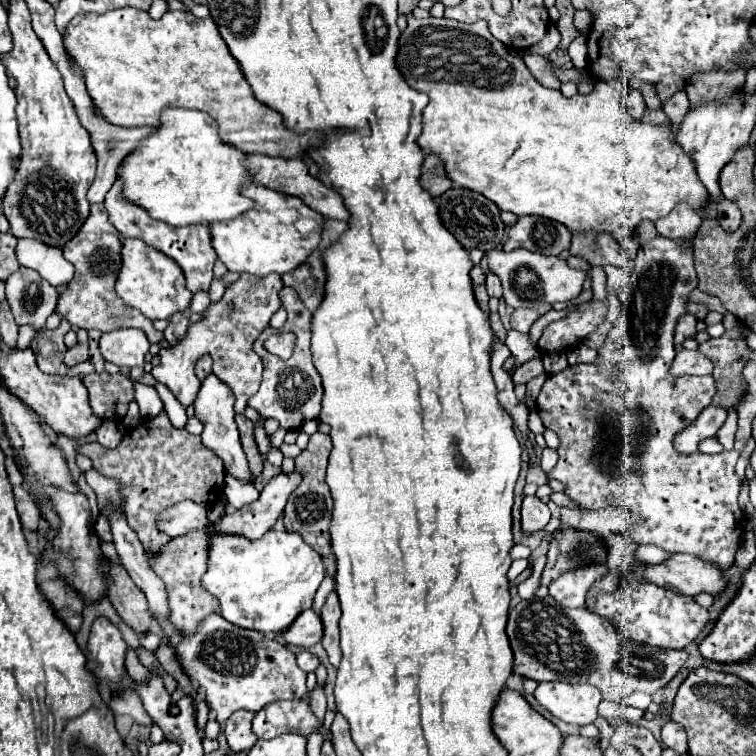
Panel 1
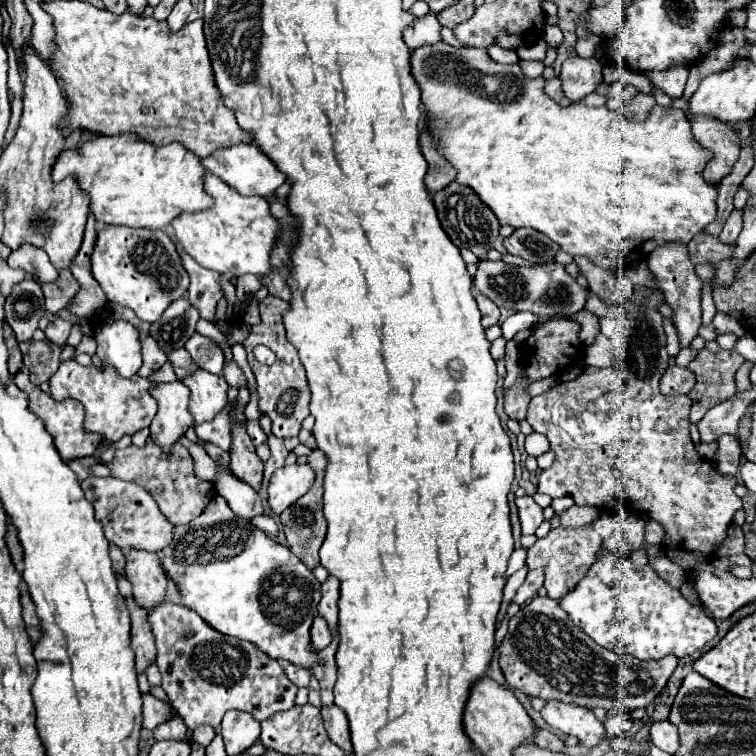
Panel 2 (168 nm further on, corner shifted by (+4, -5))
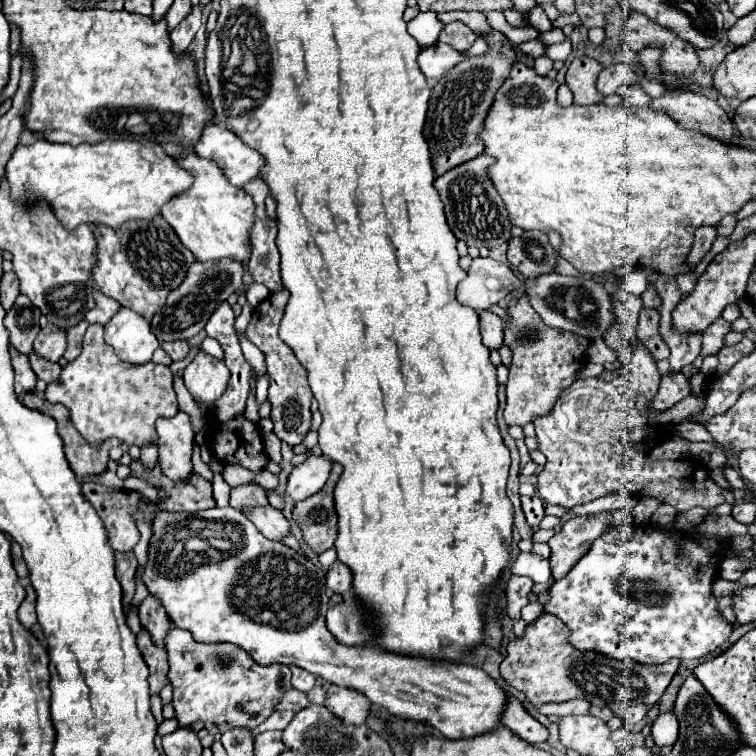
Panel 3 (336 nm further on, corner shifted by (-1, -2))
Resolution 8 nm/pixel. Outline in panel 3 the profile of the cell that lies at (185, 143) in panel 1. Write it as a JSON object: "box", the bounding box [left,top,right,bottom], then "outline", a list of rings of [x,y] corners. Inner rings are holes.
{"box":[6,140,194,230],"outline":[[[36,140],[28,146],[18,144],[6,164],[6,178],[10,182],[14,200],[46,200],[54,208],[56,218],[70,230],[84,222],[120,228],[120,224],[128,220],[152,220],[160,214],[160,208],[168,204],[168,200],[176,198],[180,192],[186,192],[186,188],[194,184],[194,176],[188,170],[180,168],[178,160],[168,156],[160,144],[132,140],[104,140],[96,146],[82,142],[76,148],[48,140]]]}

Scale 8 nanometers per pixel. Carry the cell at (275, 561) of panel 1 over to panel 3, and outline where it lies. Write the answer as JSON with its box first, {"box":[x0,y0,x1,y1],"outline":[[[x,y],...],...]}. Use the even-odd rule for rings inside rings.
{"box":[144,506,508,740],"outline":[[[230,506],[226,508],[212,508],[212,510],[204,510],[204,512],[196,512],[196,514],[168,514],[168,512],[158,512],[158,516],[152,520],[152,540],[150,540],[150,558],[148,558],[148,564],[146,564],[146,570],[144,570],[144,582],[150,590],[150,594],[158,596],[160,602],[166,606],[166,612],[170,616],[170,620],[178,626],[178,628],[184,628],[184,630],[190,630],[194,640],[198,642],[232,642],[232,644],[238,644],[240,648],[244,648],[258,664],[286,664],[286,666],[300,666],[304,670],[308,670],[310,674],[314,676],[320,676],[332,684],[338,684],[338,686],[348,686],[348,688],[354,688],[358,692],[362,692],[364,696],[368,696],[372,700],[372,704],[388,710],[392,716],[396,718],[402,718],[404,720],[426,720],[432,728],[436,728],[442,736],[446,738],[452,738],[452,740],[460,740],[460,738],[474,738],[474,736],[480,736],[480,734],[486,734],[486,732],[492,732],[500,726],[500,720],[502,720],[502,714],[504,714],[504,706],[508,704],[508,692],[492,678],[488,676],[484,670],[480,668],[474,668],[470,664],[464,664],[464,662],[432,662],[432,660],[424,660],[424,658],[410,658],[410,656],[400,656],[400,654],[392,654],[392,652],[386,652],[378,646],[342,646],[334,640],[334,636],[326,630],[326,624],[324,624],[324,616],[326,616],[326,610],[332,606],[330,604],[330,592],[326,588],[326,574],[324,570],[320,570],[316,564],[312,564],[306,556],[298,554],[296,550],[284,546],[282,542],[276,542],[276,540],[268,540],[266,536],[262,536],[256,526],[244,516],[244,512],[240,510],[234,510]]]}

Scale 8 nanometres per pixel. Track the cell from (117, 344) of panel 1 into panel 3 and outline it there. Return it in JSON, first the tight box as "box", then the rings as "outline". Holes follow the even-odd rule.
{"box":[104,308,160,364],"outline":[[[122,308],[104,326],[104,340],[114,348],[116,356],[128,364],[146,364],[152,360],[154,350],[160,346],[152,334],[150,322],[130,308]]]}

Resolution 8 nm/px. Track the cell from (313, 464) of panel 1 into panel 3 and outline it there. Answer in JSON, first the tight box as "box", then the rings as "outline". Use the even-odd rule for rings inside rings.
{"box":[292,462,342,554],"outline":[[[334,462],[326,486],[320,492],[316,492],[314,496],[298,502],[292,510],[292,518],[300,526],[304,542],[316,554],[322,554],[328,548],[332,548],[334,540],[336,540],[338,516],[334,510],[332,490],[334,490],[340,474],[342,474],[342,466],[338,462]]]}

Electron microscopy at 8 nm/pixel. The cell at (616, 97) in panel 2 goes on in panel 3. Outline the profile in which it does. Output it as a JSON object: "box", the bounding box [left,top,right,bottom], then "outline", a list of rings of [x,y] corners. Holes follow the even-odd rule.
{"box":[596,64,638,96],"outline":[[[612,64],[600,72],[596,86],[604,96],[608,96],[608,94],[616,94],[626,84],[636,82],[638,82],[638,76],[632,72],[632,68],[628,64]]]}

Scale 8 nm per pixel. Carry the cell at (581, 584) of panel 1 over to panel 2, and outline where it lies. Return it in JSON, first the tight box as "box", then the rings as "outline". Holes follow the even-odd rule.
{"box":[527,513,619,599],"outline":[[[601,513],[593,523],[577,529],[567,529],[567,527],[557,527],[551,529],[551,533],[543,539],[537,539],[535,545],[529,549],[527,555],[527,565],[529,570],[540,568],[545,571],[545,589],[551,599],[561,599],[563,593],[571,591],[575,583],[587,573],[587,567],[591,567],[591,561],[595,561],[595,553],[599,551],[601,543],[619,529],[617,519],[613,519],[607,513]]]}

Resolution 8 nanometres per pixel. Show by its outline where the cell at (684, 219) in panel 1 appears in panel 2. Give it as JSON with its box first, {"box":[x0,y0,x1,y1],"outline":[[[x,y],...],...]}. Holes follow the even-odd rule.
{"box":[647,243,701,347],"outline":[[[665,243],[657,247],[649,257],[647,257],[647,267],[651,275],[659,283],[659,291],[663,293],[663,301],[673,309],[673,325],[679,335],[679,347],[689,347],[691,341],[697,337],[697,331],[701,327],[701,279],[695,275],[693,263],[687,259],[687,245],[683,247],[673,247],[671,243]]]}

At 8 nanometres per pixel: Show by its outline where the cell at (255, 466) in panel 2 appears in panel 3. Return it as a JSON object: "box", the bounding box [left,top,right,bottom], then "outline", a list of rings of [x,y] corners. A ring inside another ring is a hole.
{"box":[230,482,268,510],"outline":[[[248,482],[248,484],[232,488],[232,494],[230,494],[230,506],[232,508],[244,510],[248,506],[266,506],[266,504],[268,504],[266,488],[262,488],[256,482]]]}

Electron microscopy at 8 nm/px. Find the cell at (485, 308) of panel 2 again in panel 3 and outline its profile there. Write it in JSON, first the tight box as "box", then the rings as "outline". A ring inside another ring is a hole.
{"box":[478,310,504,350],"outline":[[[482,310],[478,312],[480,314],[480,328],[482,328],[482,340],[484,344],[492,350],[492,348],[500,348],[502,346],[502,330],[504,330],[504,324],[502,324],[502,318],[496,316],[494,312],[490,310]]]}

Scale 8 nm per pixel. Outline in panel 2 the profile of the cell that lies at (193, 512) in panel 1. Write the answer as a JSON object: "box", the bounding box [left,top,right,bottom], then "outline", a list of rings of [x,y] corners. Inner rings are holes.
{"box":[81,477,173,551],"outline":[[[87,477],[81,483],[85,499],[95,507],[97,521],[103,525],[105,537],[109,543],[119,549],[143,549],[143,551],[161,551],[171,543],[173,525],[159,515],[159,507],[155,499],[137,483],[127,483],[115,477]]]}

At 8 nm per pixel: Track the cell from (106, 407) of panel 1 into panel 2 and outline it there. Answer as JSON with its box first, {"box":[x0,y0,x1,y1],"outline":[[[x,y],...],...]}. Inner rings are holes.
{"box":[49,359,157,445],"outline":[[[75,359],[63,361],[57,373],[49,379],[49,395],[53,399],[77,399],[85,407],[85,431],[101,433],[107,445],[113,445],[123,435],[133,435],[151,425],[157,411],[157,401],[149,393],[151,387],[155,387],[155,381],[151,379],[139,375],[125,379],[112,365],[103,364],[103,370],[95,365],[83,367]]]}

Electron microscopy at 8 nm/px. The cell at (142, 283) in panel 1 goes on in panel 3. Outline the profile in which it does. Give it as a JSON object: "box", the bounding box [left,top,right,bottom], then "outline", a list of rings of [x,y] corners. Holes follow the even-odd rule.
{"box":[92,216,194,320],"outline":[[[162,216],[154,220],[130,220],[118,230],[100,224],[94,228],[94,236],[98,246],[94,252],[96,264],[92,268],[92,278],[98,288],[122,306],[136,310],[146,320],[164,306],[168,292],[182,284],[188,274],[188,264],[194,260],[192,252],[182,246],[180,238]]]}

